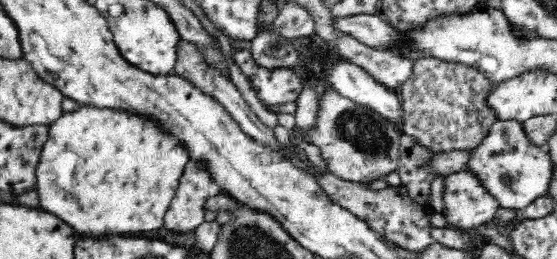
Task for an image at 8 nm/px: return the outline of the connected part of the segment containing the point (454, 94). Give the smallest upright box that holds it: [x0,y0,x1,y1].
[399,58,499,153]

